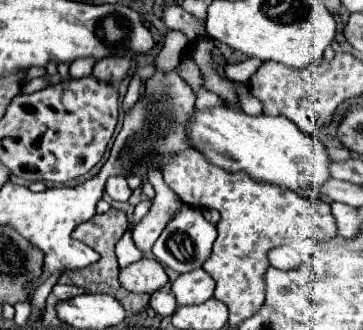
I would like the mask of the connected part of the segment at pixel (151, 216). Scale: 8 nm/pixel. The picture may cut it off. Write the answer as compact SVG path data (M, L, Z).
M160 168L148 170L148 182L154 186L156 198L152 200L150 212L132 228L132 240L142 252L152 250L160 232L168 226L168 220L172 220L172 216L176 216L176 212L184 206L180 198L164 184Z

